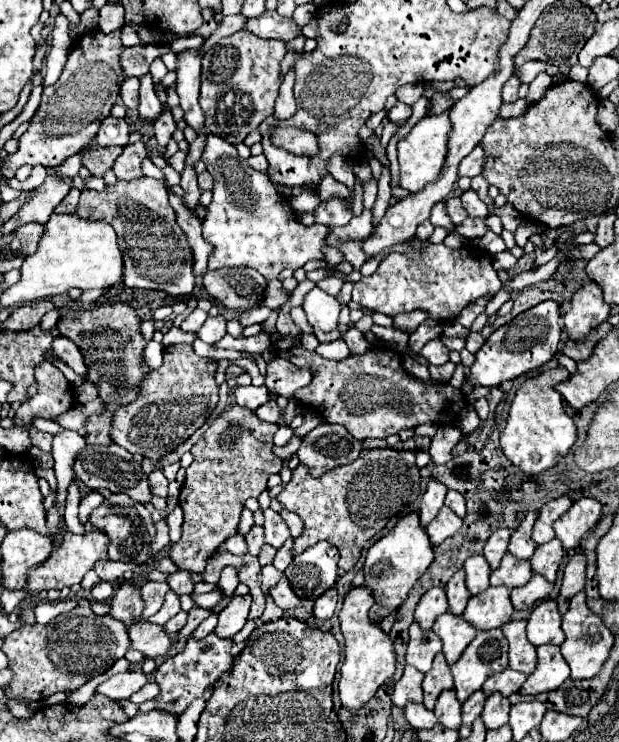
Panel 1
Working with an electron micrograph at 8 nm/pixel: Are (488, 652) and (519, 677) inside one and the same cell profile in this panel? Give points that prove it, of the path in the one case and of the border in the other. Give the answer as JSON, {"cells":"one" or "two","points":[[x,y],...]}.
{"cells":"two","points":[[482,689],[483,684],[491,676],[494,676],[495,674],[498,674],[499,672],[502,672],[503,670],[506,670],[509,667]]}

